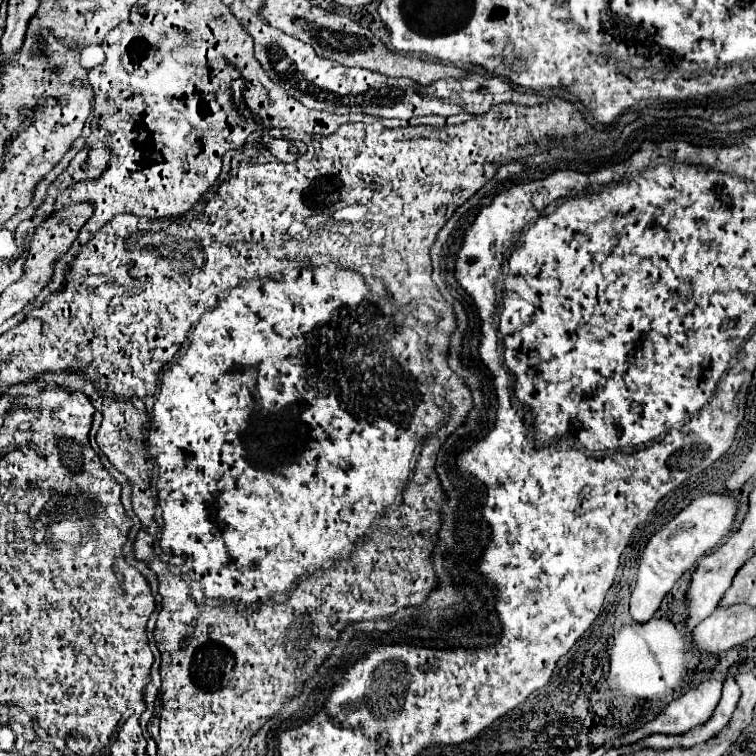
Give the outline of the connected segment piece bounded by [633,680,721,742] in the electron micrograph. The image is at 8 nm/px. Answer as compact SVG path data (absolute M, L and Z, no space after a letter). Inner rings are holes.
M707 680L695 690L689 690L685 696L673 700L653 722L647 722L645 726L633 730L633 742L639 742L649 734L685 734L705 724L717 708L719 700L721 682Z

